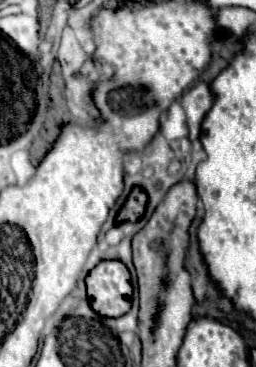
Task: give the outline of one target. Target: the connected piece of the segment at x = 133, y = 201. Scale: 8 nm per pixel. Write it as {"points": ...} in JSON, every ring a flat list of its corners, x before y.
{"points":[[134,187,132,193,128,195,124,207,118,211,116,221,118,221,118,223,124,223,124,221,138,221,138,219,144,215,144,211,146,211,146,201,148,201,146,191,140,189,140,187]]}

